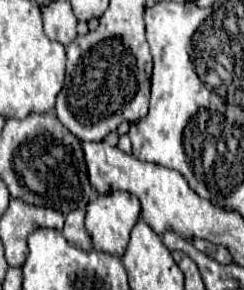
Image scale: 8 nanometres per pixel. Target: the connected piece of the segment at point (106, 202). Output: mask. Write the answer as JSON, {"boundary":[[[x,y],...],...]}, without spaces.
{"boundary":[[[108,191],[108,193],[92,199],[86,205],[86,229],[92,237],[94,249],[122,257],[122,253],[128,245],[130,231],[132,231],[134,223],[138,221],[138,217],[140,217],[140,201],[136,195],[132,195],[128,191]]]}

